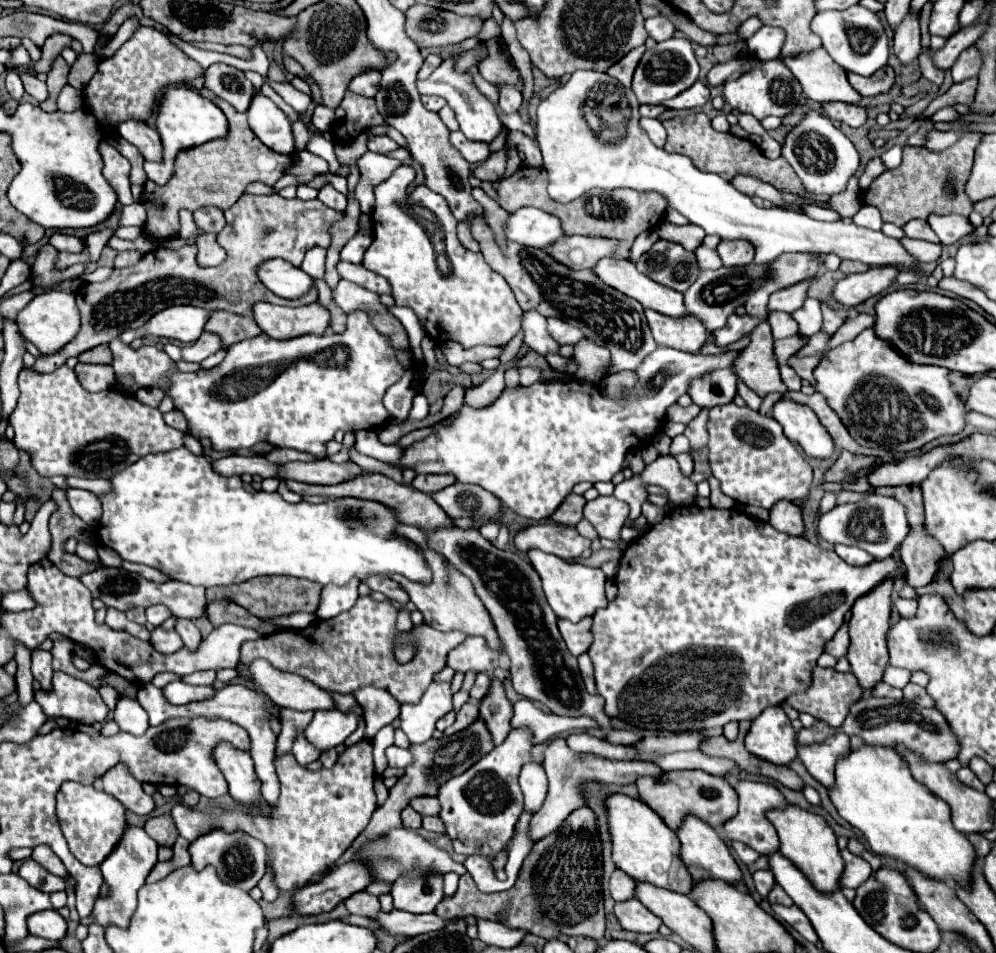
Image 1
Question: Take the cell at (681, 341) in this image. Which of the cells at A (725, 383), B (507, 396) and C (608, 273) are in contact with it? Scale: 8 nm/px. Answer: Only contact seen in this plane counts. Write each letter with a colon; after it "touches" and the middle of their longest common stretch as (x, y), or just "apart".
A: apart
B: touches (678, 349)
C: touches (666, 315)

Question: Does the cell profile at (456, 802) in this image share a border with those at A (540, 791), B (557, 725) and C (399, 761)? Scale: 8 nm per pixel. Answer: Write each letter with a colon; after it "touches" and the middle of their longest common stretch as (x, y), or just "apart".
A: touches (519, 785)
B: touches (529, 732)
C: apart

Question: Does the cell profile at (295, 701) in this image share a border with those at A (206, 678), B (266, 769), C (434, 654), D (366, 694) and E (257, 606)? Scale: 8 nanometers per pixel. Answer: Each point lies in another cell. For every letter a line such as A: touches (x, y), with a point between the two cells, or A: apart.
A: apart
B: touches (265, 695)
C: touches (288, 671)
D: apart
E: apart

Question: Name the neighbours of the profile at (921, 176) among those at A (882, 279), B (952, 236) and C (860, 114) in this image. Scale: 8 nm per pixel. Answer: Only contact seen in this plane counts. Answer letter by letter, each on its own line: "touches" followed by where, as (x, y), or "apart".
A: apart
B: touches (947, 214)
C: apart

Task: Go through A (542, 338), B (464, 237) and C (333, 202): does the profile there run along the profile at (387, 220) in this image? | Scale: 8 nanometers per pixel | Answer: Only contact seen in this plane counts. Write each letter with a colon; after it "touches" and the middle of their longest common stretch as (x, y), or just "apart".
A: touches (520, 319)
B: touches (462, 243)
C: apart

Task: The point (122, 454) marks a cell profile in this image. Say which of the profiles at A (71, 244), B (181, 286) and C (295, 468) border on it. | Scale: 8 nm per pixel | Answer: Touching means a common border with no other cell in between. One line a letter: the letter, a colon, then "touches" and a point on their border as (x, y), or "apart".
A: apart
B: touches (44, 372)
C: apart

